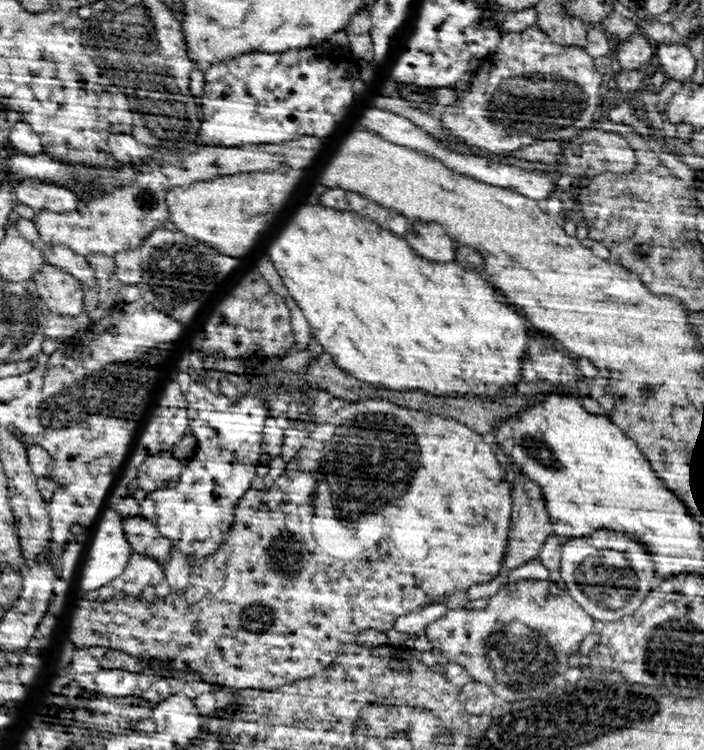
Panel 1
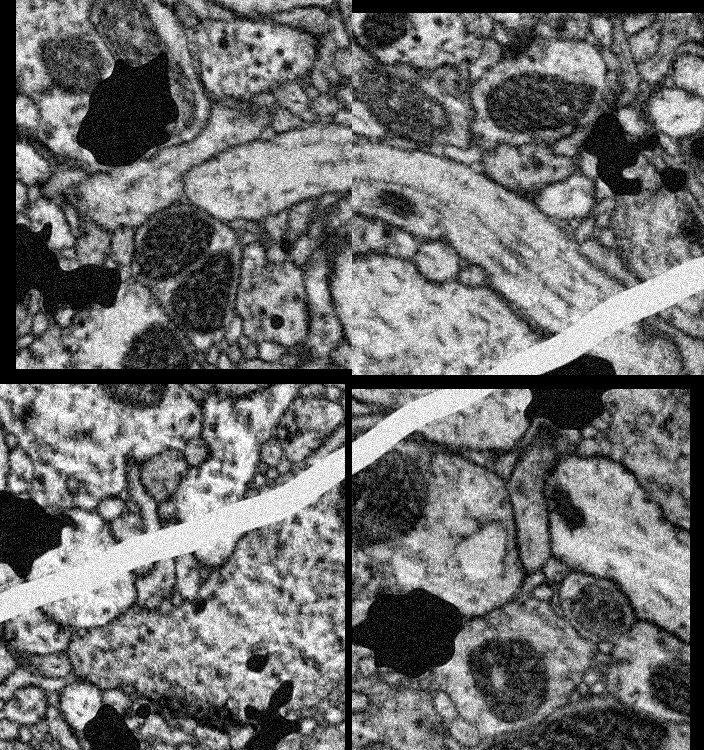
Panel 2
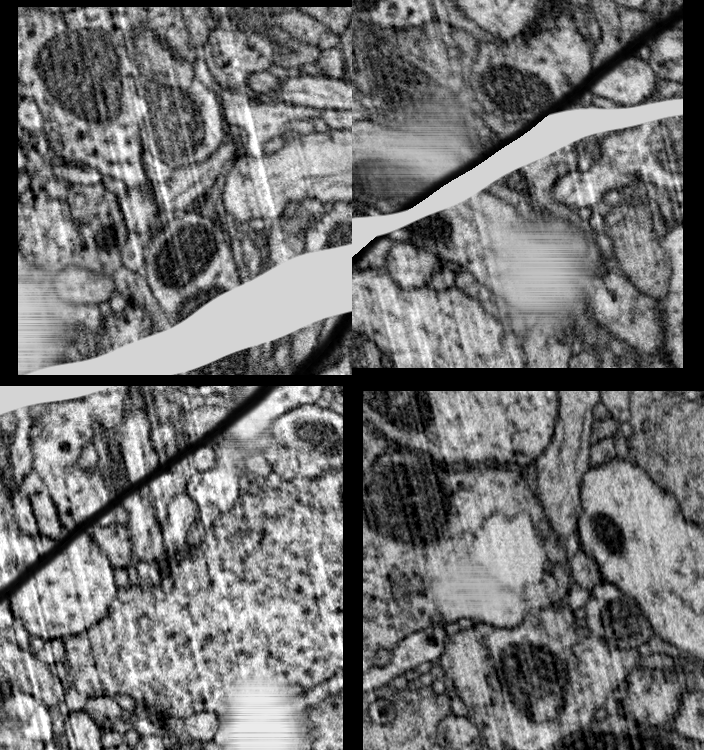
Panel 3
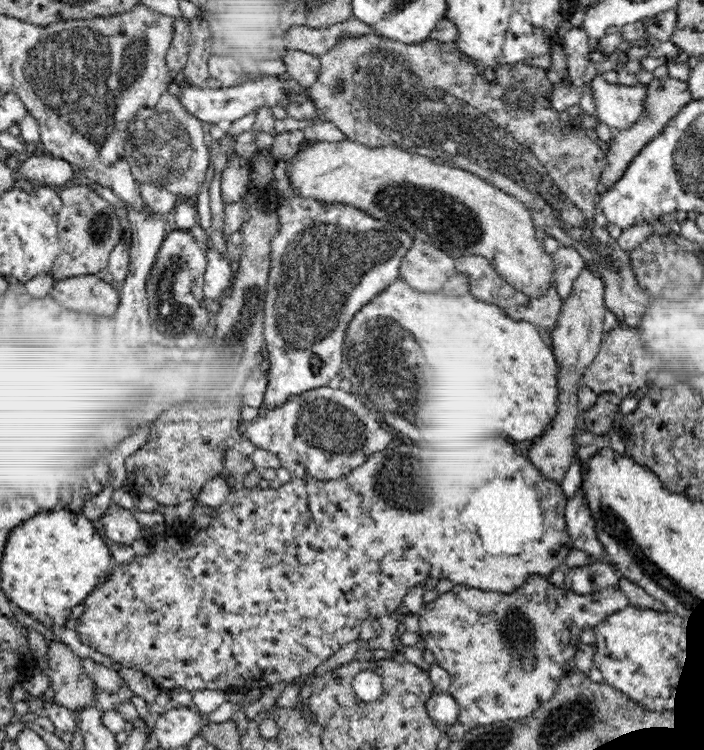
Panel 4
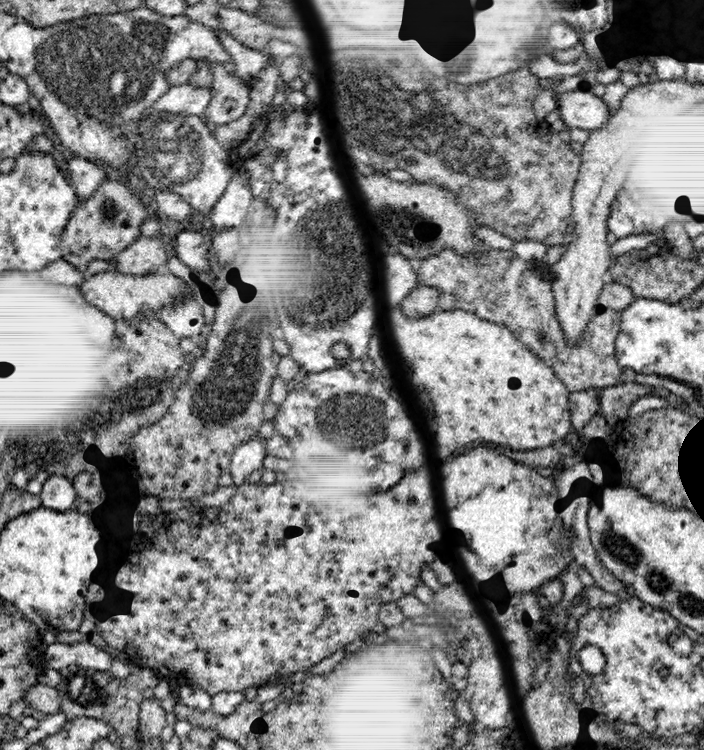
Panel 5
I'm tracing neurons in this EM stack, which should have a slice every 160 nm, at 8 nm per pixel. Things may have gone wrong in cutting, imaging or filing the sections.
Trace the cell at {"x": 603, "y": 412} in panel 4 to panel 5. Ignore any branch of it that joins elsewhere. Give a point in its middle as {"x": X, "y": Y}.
{"x": 615, "y": 401}

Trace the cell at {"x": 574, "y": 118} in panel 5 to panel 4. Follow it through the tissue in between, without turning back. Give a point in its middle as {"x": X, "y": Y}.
{"x": 619, "y": 106}

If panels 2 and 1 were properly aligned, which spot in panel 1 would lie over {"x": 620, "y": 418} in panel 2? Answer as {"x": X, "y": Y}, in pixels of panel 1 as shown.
{"x": 620, "y": 384}

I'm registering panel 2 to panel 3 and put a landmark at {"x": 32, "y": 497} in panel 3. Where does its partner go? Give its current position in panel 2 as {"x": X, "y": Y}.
{"x": 15, "y": 459}

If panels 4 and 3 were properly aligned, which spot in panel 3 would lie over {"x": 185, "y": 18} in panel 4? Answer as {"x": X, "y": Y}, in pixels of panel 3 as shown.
{"x": 200, "y": 12}

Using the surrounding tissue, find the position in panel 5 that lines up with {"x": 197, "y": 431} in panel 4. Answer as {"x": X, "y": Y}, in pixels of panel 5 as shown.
{"x": 212, "y": 426}

